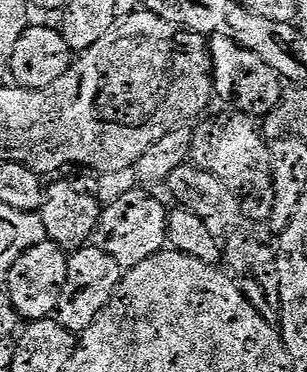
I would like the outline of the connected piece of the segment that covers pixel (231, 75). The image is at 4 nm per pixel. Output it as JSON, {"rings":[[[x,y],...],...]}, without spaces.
{"rings":[[[212,36],[209,42],[209,58],[213,61],[211,69],[211,86],[232,109],[250,116],[270,114],[281,99],[283,80],[255,52],[247,52],[247,48],[239,48],[235,40],[227,40],[227,36]]]}

